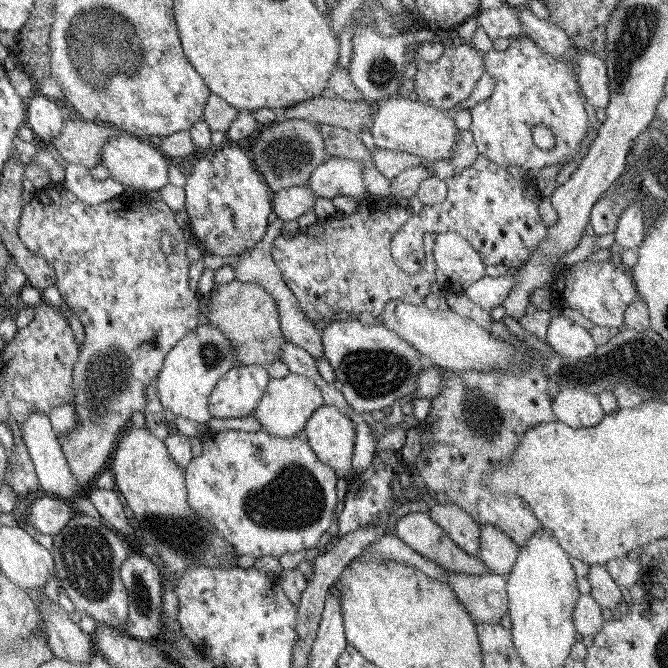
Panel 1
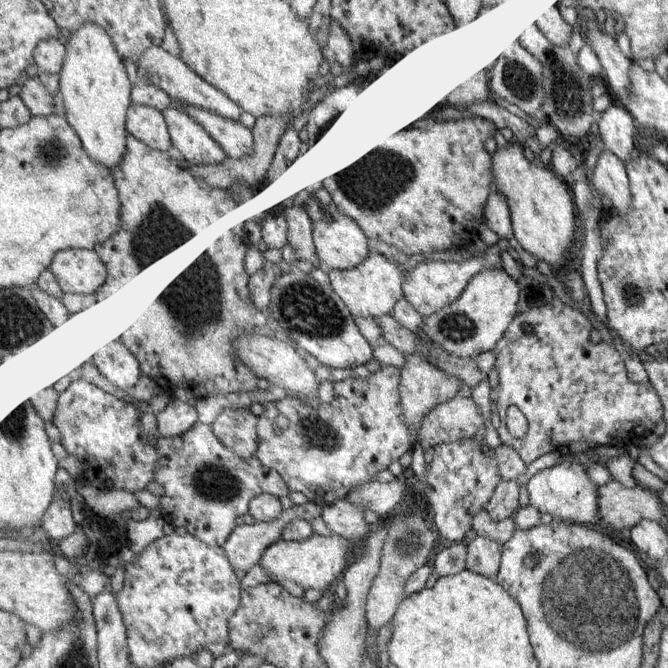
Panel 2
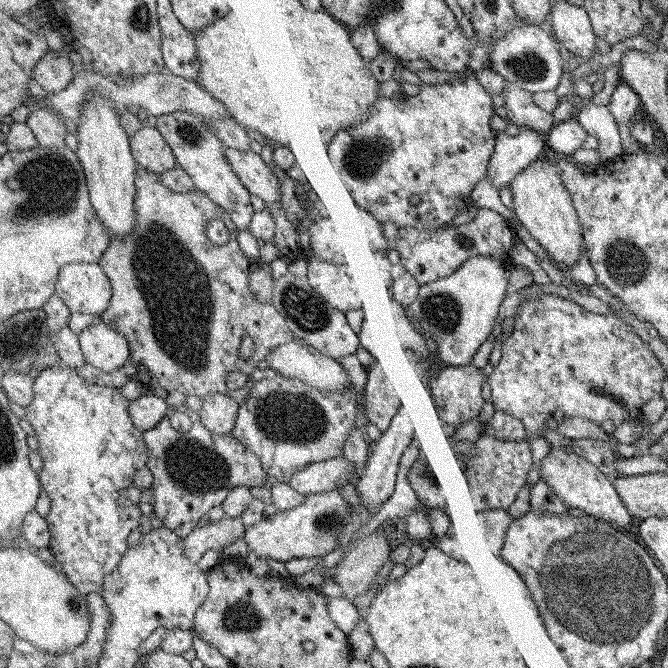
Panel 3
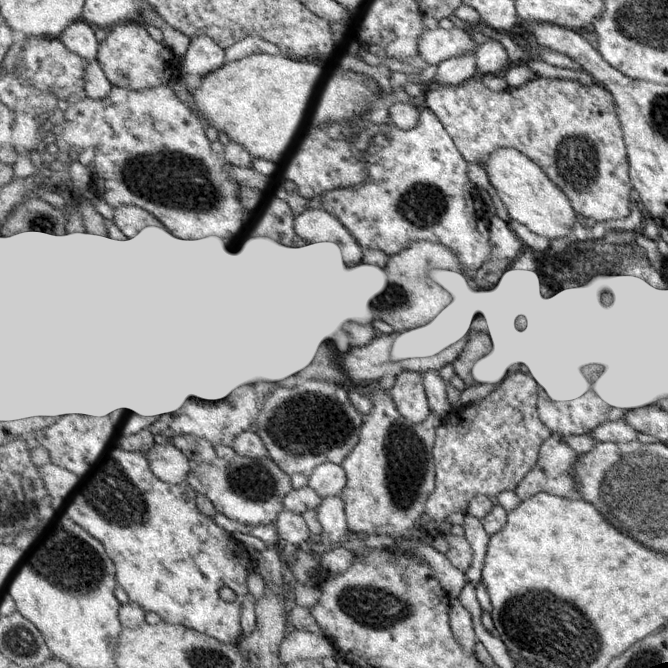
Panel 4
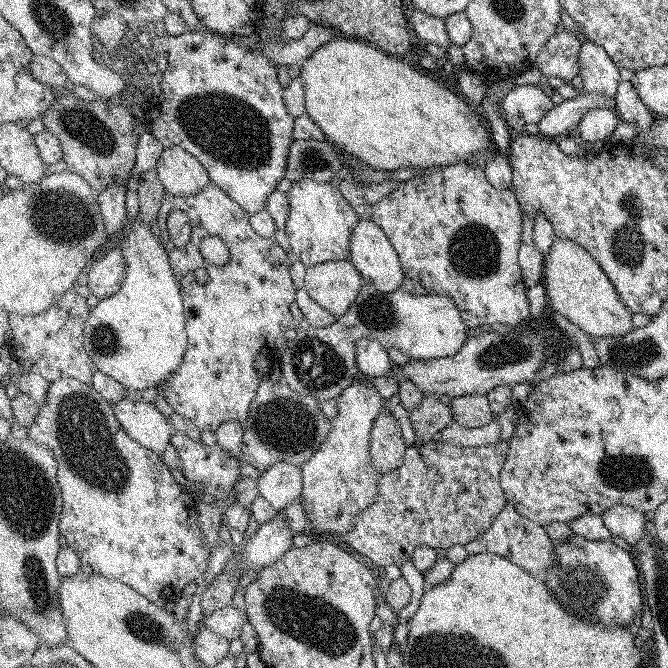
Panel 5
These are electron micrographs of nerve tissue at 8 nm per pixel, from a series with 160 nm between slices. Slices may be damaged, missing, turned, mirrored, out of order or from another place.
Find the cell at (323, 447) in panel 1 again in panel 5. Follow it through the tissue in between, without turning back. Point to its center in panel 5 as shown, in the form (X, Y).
(373, 253)

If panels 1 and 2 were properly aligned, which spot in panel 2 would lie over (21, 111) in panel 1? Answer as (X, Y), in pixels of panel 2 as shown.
(667, 532)

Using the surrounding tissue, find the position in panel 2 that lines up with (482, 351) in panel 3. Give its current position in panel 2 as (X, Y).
(485, 374)

